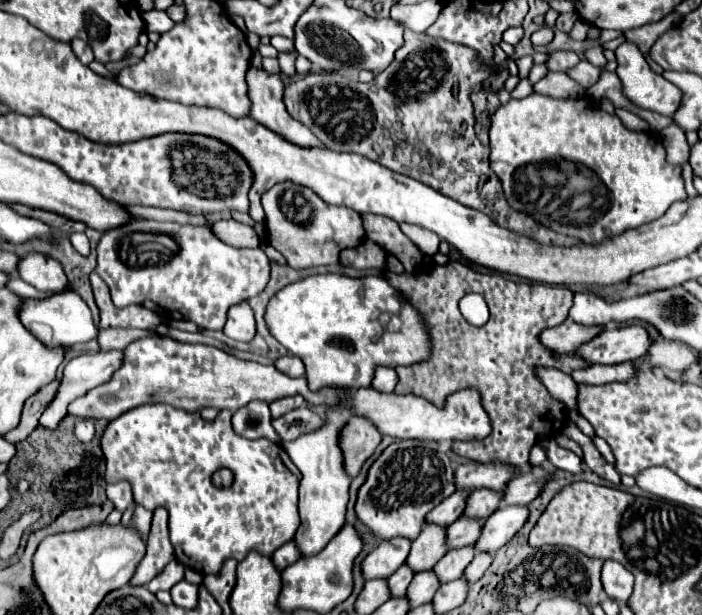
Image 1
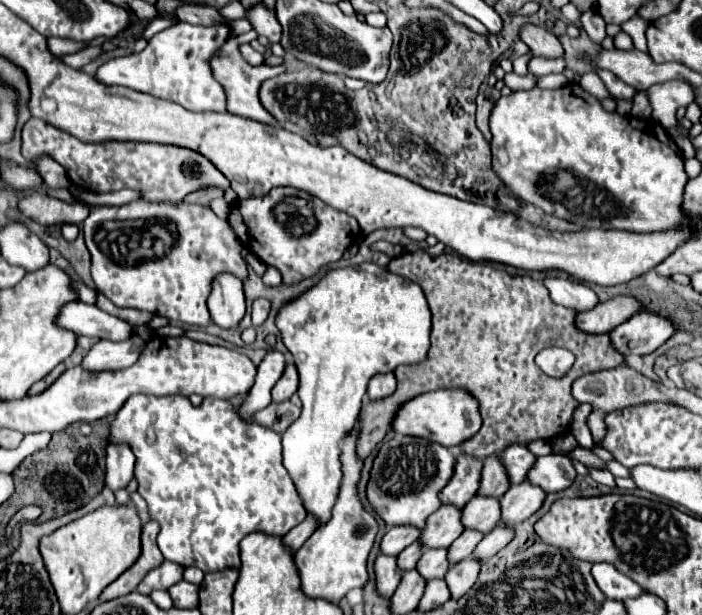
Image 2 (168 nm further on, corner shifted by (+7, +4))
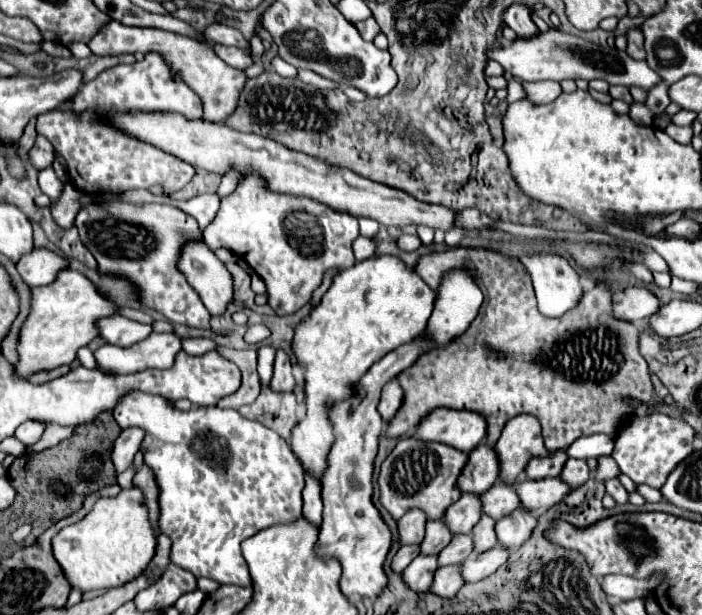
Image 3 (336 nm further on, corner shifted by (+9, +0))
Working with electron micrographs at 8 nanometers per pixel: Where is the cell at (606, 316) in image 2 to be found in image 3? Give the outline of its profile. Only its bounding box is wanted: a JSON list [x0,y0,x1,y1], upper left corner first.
[613,288,659,322]

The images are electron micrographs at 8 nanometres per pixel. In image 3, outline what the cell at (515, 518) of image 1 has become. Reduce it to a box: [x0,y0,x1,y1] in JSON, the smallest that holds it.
[515,478,571,516]

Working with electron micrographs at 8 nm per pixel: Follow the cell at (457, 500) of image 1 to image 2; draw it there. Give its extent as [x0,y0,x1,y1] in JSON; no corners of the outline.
[441,452,483,508]

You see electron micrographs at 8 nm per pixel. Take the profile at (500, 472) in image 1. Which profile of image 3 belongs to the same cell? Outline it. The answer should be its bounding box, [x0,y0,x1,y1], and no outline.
[525,450,567,480]

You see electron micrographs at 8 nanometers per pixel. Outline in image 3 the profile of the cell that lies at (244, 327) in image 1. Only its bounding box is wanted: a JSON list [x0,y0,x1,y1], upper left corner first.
[179,242,233,316]

